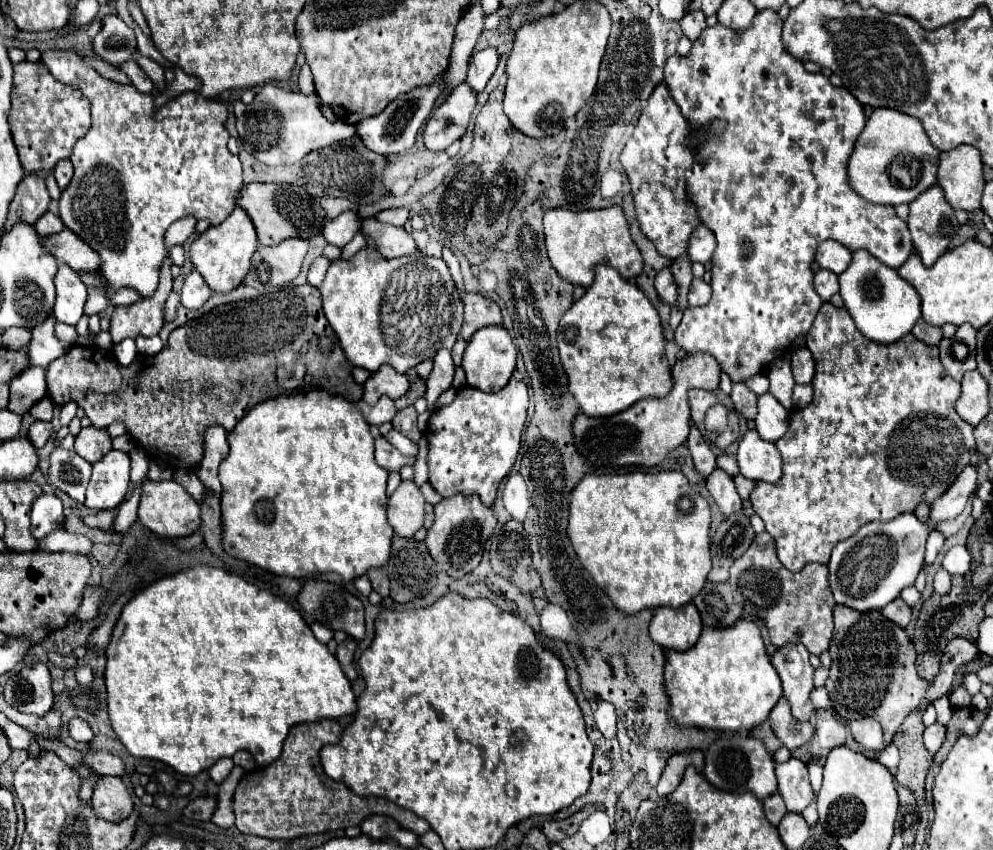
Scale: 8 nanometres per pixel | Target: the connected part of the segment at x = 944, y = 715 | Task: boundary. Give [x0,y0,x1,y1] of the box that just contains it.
[934,697,954,725]

